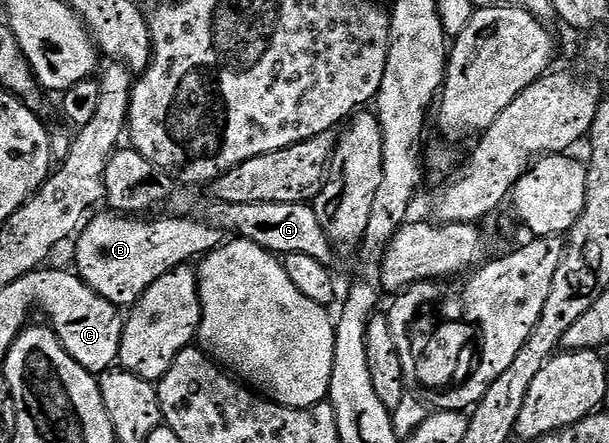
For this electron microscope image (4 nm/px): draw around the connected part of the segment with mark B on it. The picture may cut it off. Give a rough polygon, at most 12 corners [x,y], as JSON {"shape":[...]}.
{"shape":[[96,214],[74,240],[80,279],[130,309],[224,232],[202,218]]}

